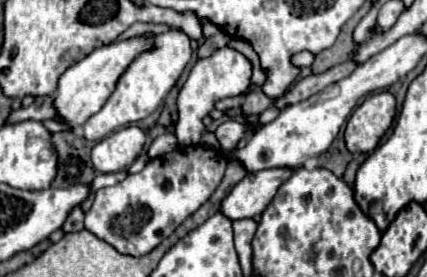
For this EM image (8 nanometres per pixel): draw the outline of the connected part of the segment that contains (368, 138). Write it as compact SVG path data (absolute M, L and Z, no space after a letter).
M388 91L364 99L348 119L344 141L350 153L372 153L394 121L396 103Z

